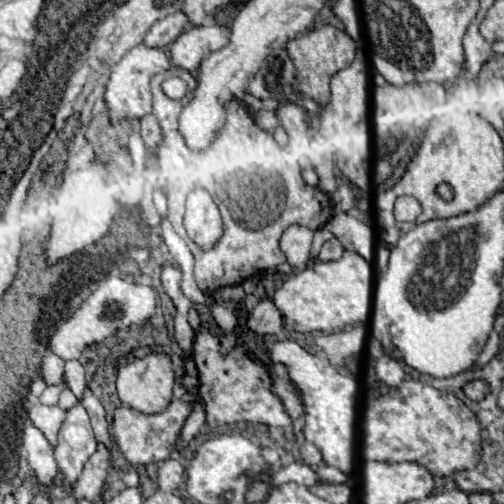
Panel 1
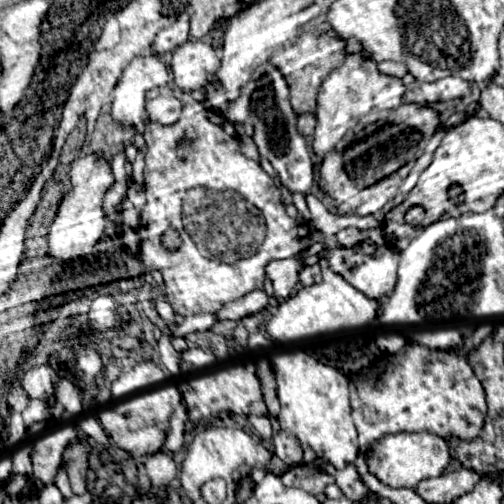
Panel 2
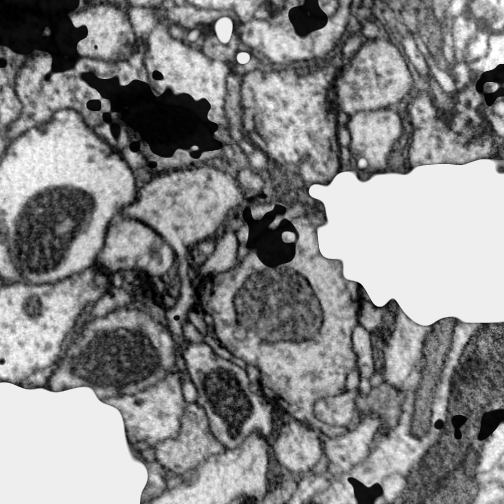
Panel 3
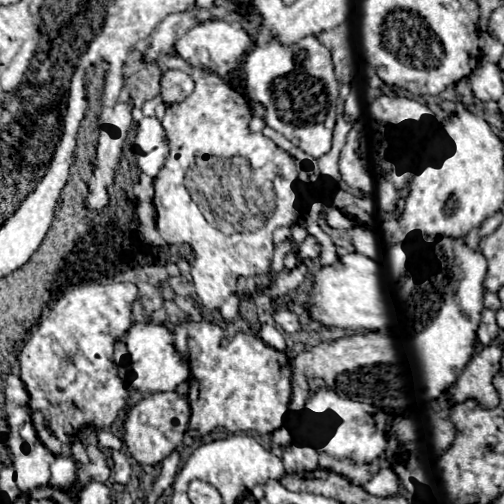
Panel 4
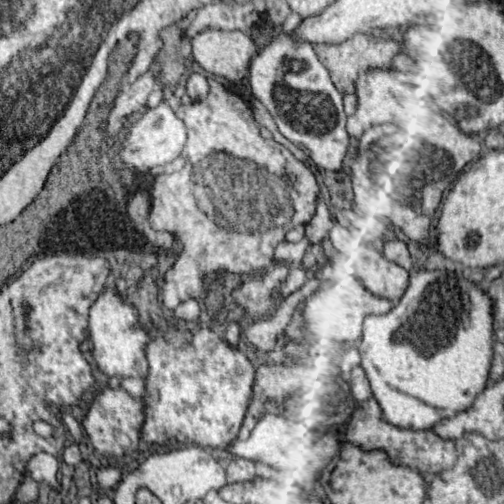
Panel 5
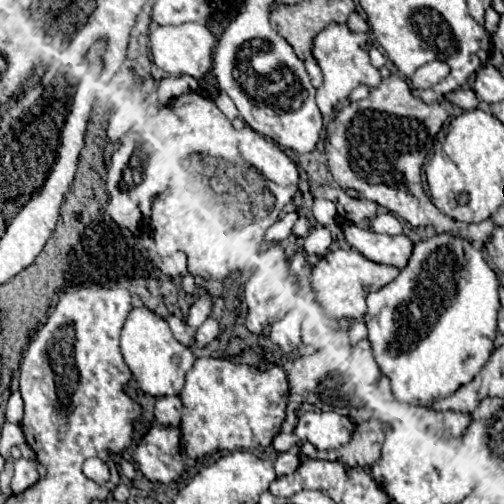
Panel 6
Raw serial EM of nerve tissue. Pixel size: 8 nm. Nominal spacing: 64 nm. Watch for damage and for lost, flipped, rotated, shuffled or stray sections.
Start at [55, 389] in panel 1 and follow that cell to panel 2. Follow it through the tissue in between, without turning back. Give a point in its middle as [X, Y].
[38, 410]

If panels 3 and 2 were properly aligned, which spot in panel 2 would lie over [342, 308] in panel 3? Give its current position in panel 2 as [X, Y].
[157, 221]

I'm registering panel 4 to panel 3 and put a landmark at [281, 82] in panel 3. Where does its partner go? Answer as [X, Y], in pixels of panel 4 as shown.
[242, 416]

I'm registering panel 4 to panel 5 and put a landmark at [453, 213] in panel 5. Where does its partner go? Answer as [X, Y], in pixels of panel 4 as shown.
[428, 185]

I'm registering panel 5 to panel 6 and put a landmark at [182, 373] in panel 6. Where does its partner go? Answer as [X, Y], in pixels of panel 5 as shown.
[148, 355]

